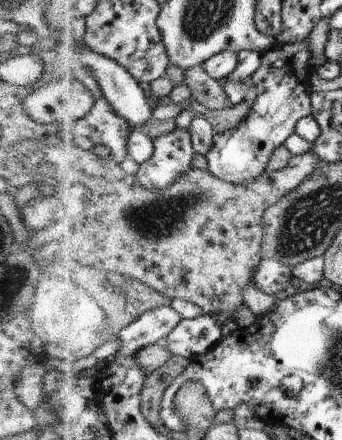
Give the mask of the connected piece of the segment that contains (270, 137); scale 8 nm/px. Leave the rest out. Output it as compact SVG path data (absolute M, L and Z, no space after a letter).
M310 39L299 41L299 43L277 44L274 49L265 52L261 67L252 77L253 87L259 89L259 97L253 105L249 117L237 127L227 133L214 136L214 146L206 155L209 159L209 169L220 178L233 183L248 183L255 177L261 177L270 167L274 153L282 145L286 145L287 140L298 131L298 123L303 118L311 116L313 104L311 103L311 77L313 69L309 64L311 59Z

